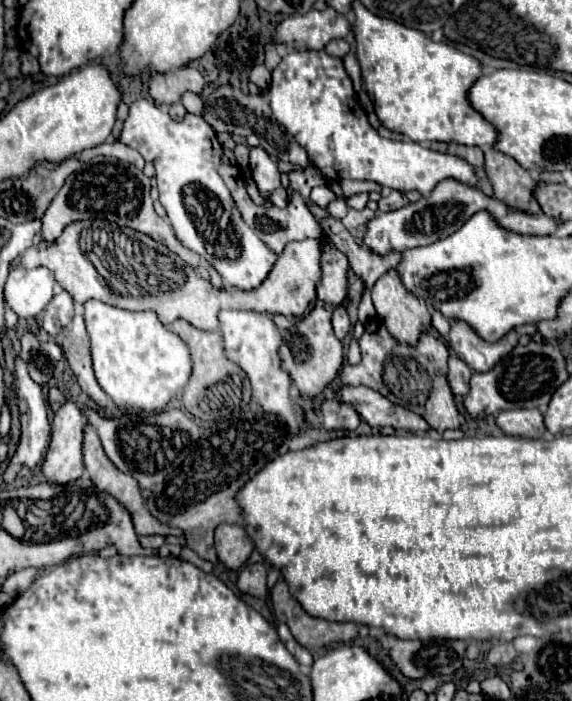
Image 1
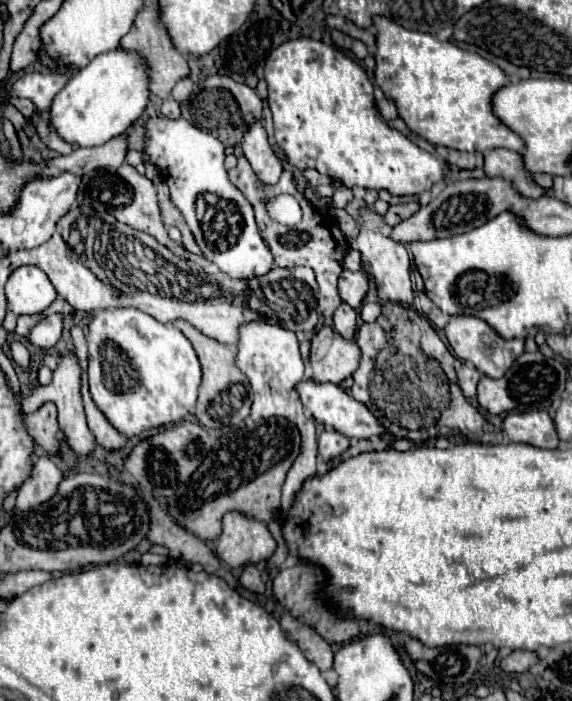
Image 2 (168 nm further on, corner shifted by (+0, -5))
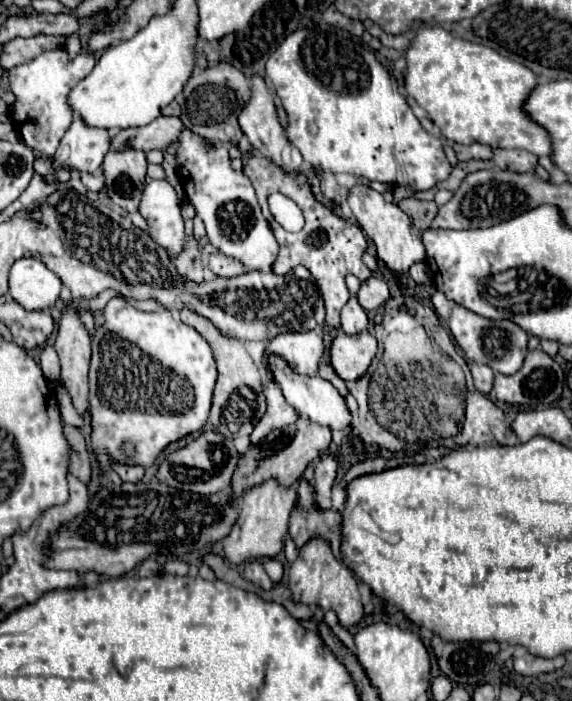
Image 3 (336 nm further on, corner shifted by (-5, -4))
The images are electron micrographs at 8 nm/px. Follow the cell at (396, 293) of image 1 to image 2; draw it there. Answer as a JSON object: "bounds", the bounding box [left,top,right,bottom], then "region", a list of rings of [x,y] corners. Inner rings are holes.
{"bounds":[348,209,414,305],"region":[[[370,209],[360,211],[359,234],[355,239],[348,240],[351,249],[358,250],[362,253],[362,259],[370,263],[372,267],[372,279],[376,283],[376,293],[380,303],[402,303],[402,305],[412,305],[414,301],[414,291],[410,283],[410,257],[406,247],[402,243],[392,241],[390,237],[382,233],[374,233],[378,225],[382,225],[382,217],[376,215]]]}

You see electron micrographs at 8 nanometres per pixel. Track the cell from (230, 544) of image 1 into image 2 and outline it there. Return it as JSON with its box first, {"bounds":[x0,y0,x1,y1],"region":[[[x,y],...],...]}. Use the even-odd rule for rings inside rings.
{"bounds":[216,513,276,567],"region":[[[226,513],[222,519],[222,533],[216,543],[218,557],[230,567],[266,561],[276,549],[276,541],[268,527],[242,513]]]}

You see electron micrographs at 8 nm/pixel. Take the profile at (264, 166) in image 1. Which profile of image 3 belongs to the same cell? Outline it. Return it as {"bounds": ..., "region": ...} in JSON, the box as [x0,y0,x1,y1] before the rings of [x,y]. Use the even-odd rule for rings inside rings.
{"bounds":[239,74,299,170],"region":[[[259,74],[251,76],[251,98],[245,104],[245,108],[241,110],[239,126],[241,126],[243,134],[247,134],[249,142],[253,144],[253,148],[257,152],[261,152],[265,158],[269,158],[271,162],[275,162],[277,166],[281,166],[285,170],[297,170],[299,168],[299,164],[293,162],[293,146],[289,144],[289,140],[285,136],[285,130],[279,124],[277,110],[275,110],[275,98],[273,98],[273,94],[271,94],[265,78],[259,76]]]}

